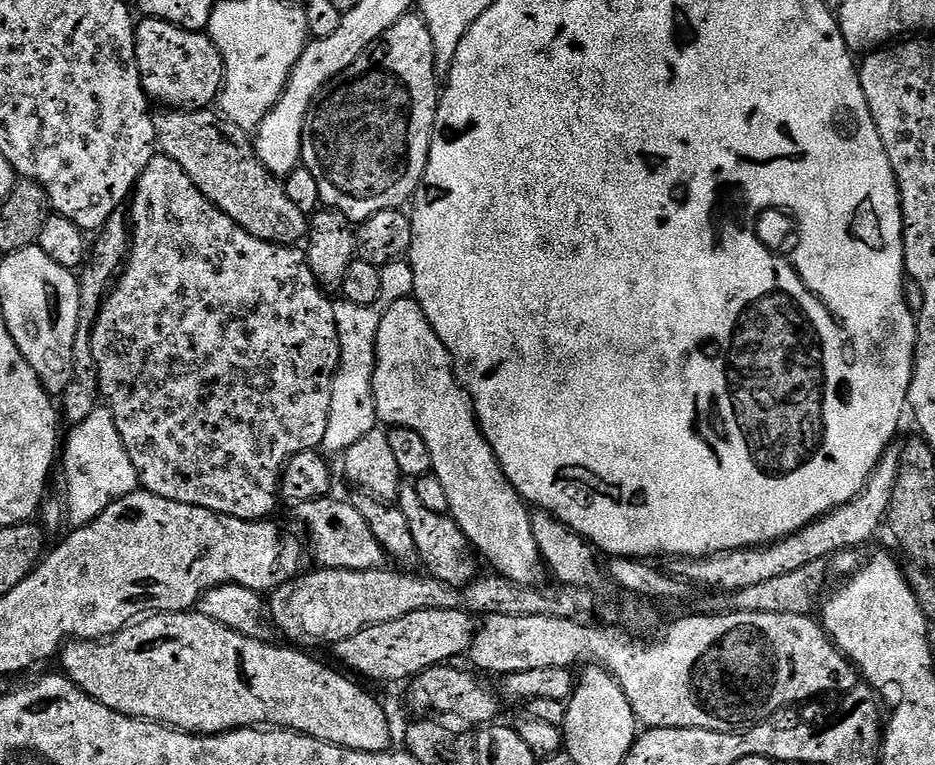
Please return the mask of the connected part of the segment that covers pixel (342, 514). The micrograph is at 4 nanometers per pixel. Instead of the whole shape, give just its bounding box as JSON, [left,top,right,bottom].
[299,499,386,572]

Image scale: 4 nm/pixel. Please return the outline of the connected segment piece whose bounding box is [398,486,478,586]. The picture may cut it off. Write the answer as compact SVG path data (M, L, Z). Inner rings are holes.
M412 486L401 487L398 506L402 514L406 514L406 522L410 525L410 534L414 534L414 542L420 551L423 567L435 580L441 580L453 586L467 586L477 579L477 557L470 551L467 538L462 534L462 530L451 515L443 516L430 510L430 506L424 505L418 499L415 487Z

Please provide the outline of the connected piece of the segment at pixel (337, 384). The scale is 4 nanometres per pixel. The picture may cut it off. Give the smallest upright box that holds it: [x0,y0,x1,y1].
[322,259,415,454]

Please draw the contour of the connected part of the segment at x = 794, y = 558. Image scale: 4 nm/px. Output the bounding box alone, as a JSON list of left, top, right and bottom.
[670,446,899,594]

